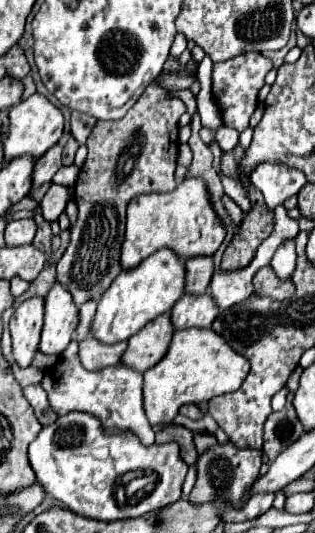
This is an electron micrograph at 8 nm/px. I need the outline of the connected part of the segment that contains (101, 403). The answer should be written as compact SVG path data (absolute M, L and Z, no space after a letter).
M71 341L67 351L63 351L57 363L49 369L49 375L43 375L41 387L47 391L49 405L57 415L65 415L67 411L85 411L103 419L103 425L111 427L111 431L131 429L143 439L143 443L155 441L155 431L147 423L143 415L143 397L141 397L143 375L127 369L127 367L105 367L99 371L87 371L77 357L77 341Z

